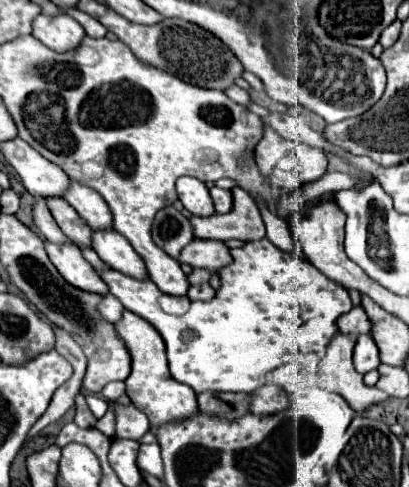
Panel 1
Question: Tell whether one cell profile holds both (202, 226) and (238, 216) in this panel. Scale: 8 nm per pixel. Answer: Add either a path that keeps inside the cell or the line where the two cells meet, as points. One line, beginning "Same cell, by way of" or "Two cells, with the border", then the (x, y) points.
Same cell, by way of (220, 222)

